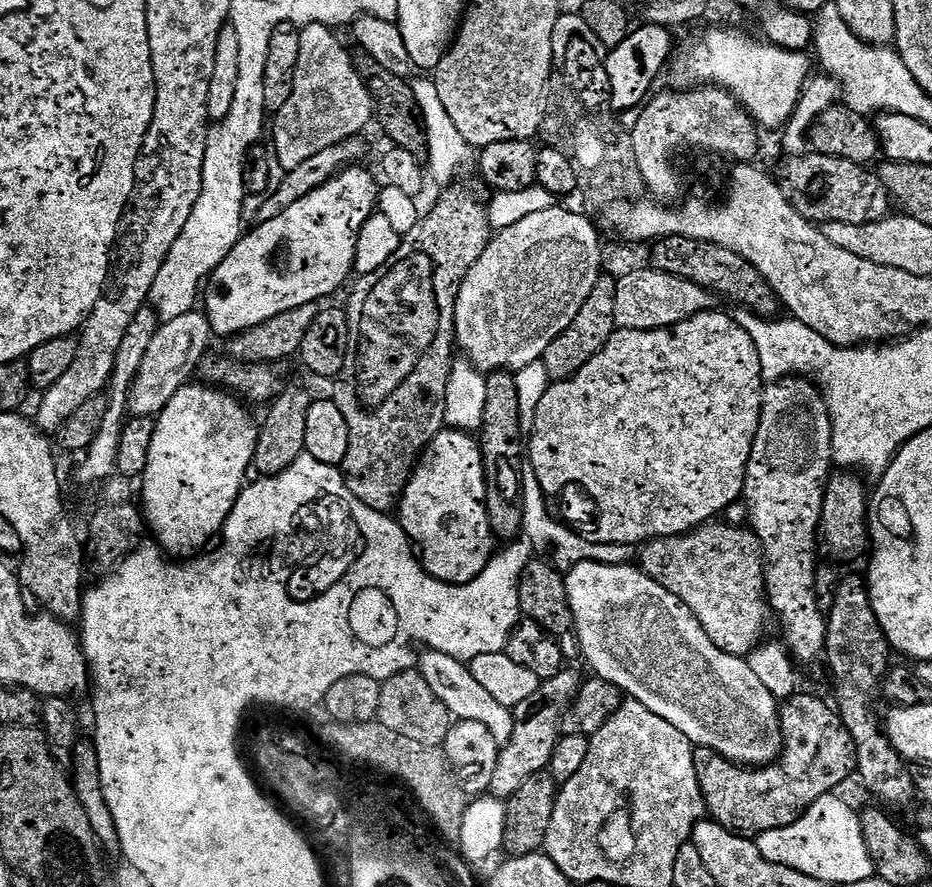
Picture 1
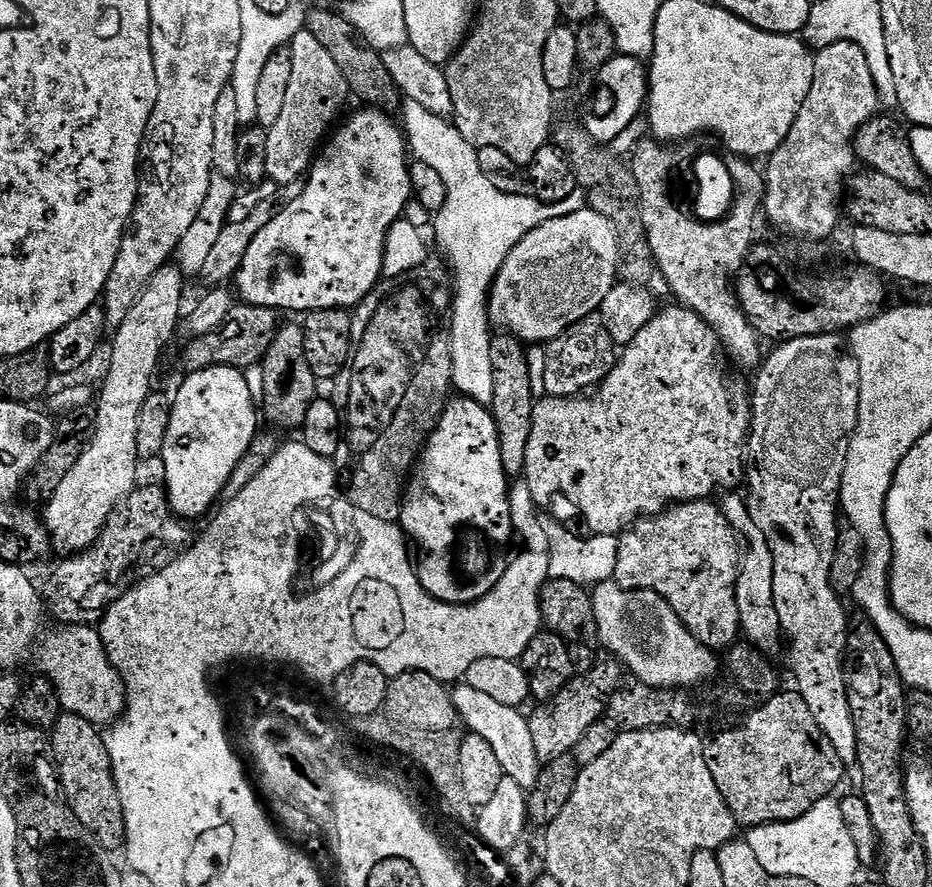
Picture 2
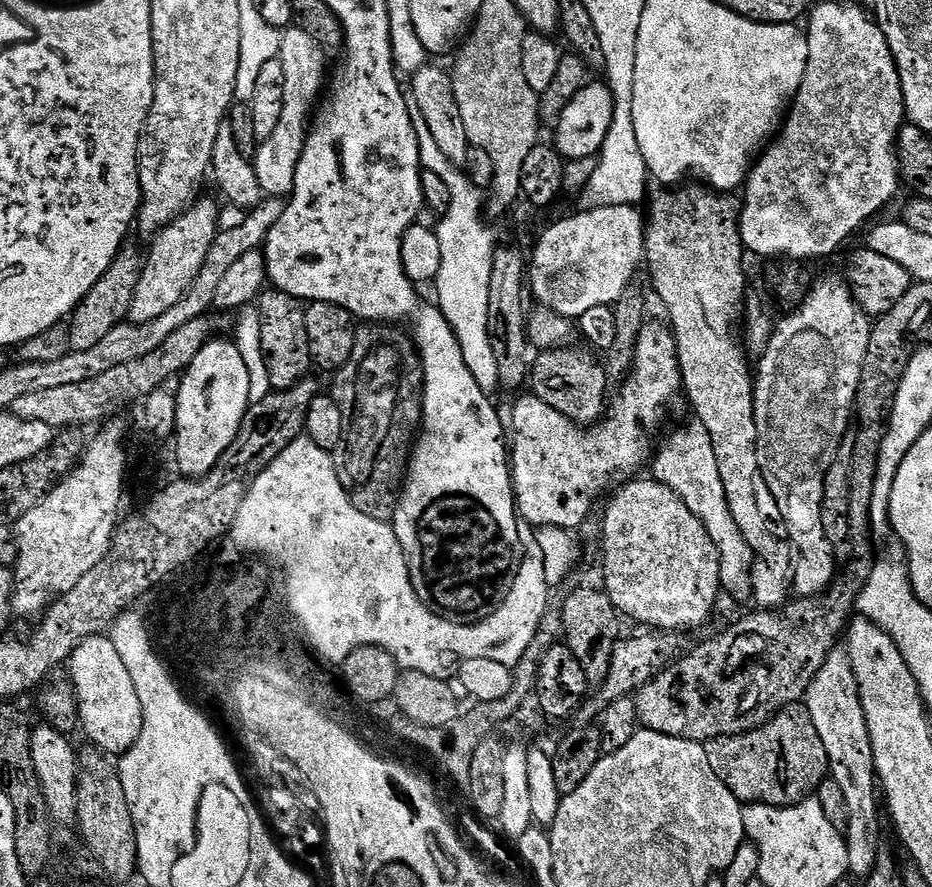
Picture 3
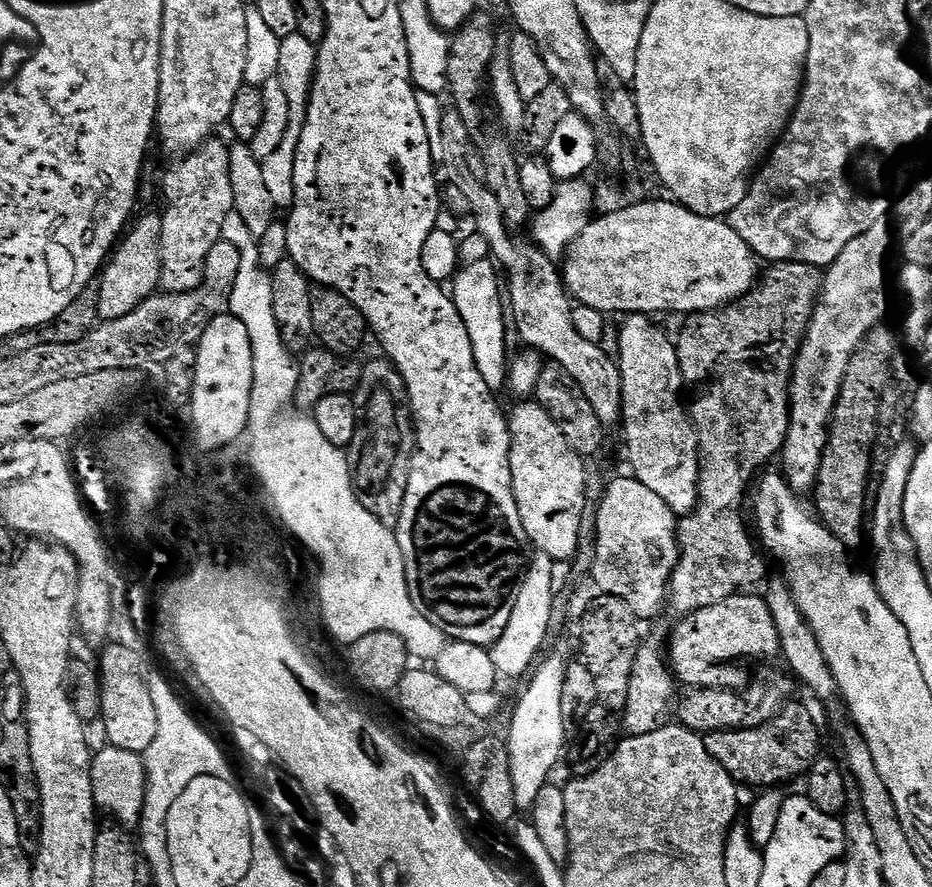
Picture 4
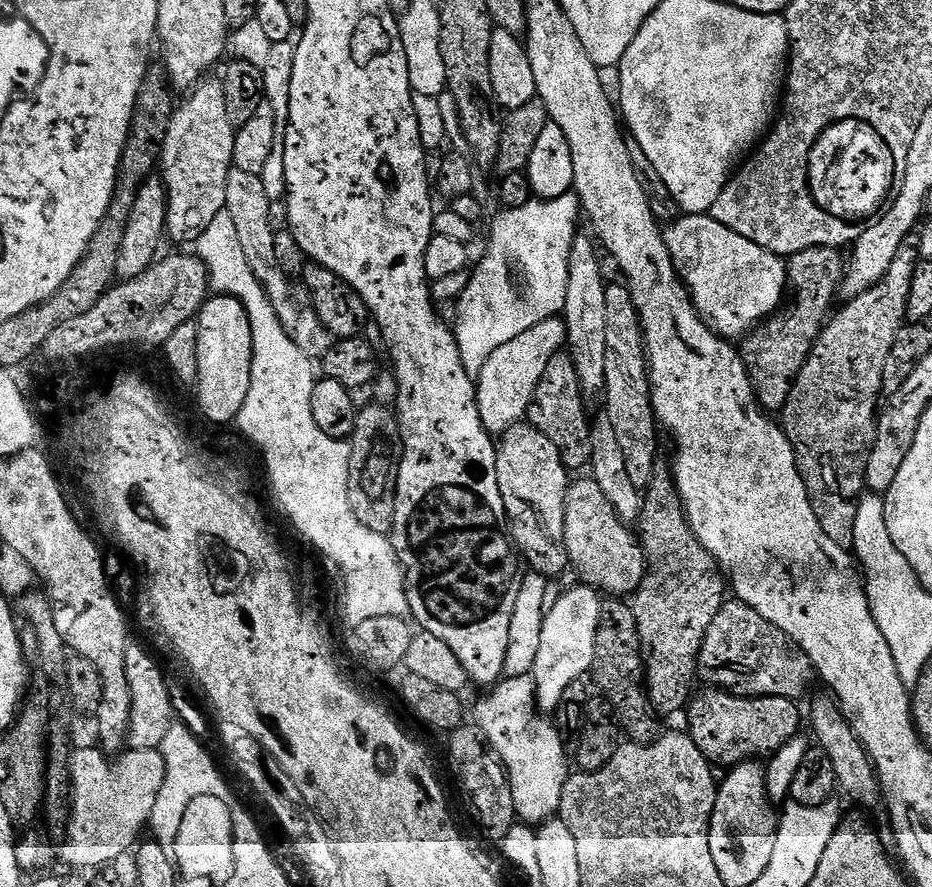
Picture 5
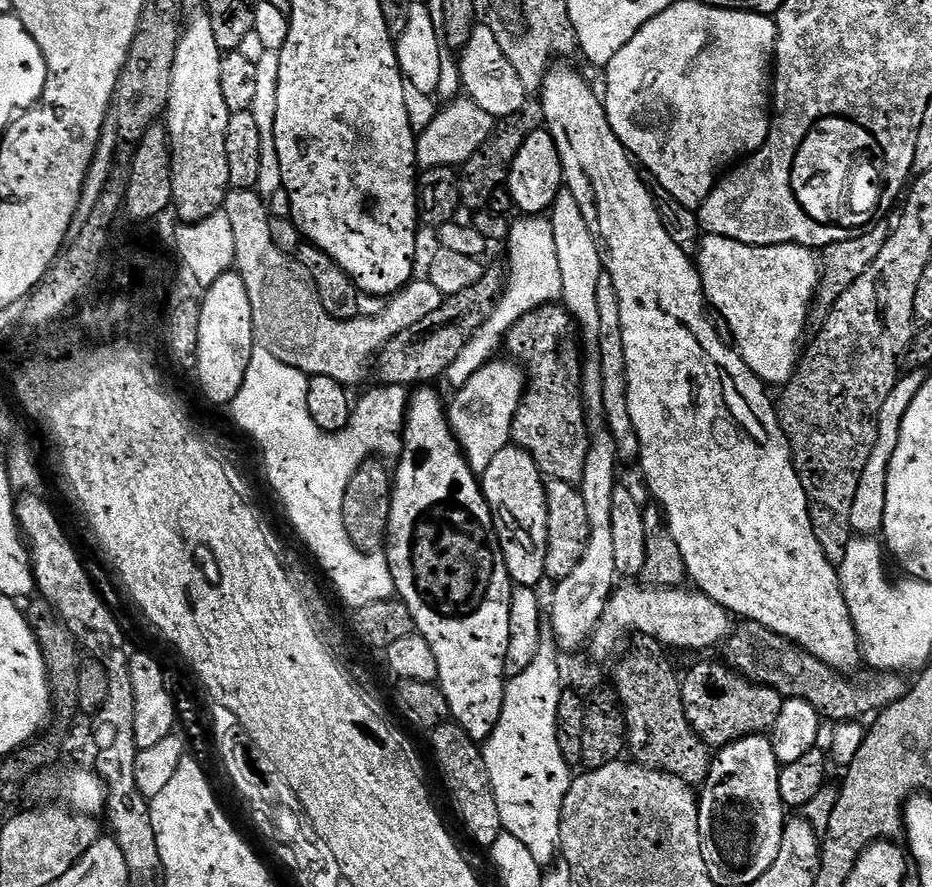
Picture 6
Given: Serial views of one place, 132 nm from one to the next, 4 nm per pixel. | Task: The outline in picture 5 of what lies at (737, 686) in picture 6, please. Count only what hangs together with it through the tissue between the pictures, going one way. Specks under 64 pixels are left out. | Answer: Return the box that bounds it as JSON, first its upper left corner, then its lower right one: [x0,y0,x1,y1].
[686,686,800,766]

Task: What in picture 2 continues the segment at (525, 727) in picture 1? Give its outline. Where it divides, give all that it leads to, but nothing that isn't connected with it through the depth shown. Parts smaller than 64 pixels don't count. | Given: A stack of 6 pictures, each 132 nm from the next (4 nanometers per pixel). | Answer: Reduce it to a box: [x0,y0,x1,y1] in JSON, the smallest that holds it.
[528,658,622,762]

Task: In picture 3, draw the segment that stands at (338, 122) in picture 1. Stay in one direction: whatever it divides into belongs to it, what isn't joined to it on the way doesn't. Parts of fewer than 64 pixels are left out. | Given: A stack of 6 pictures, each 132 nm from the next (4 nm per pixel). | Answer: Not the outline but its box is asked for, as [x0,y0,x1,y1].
[254,26,326,198]

